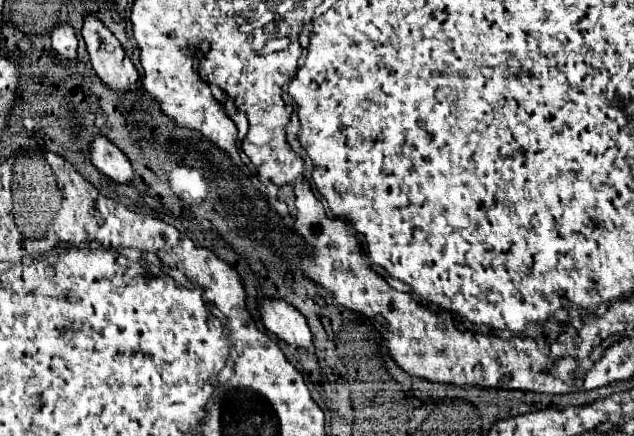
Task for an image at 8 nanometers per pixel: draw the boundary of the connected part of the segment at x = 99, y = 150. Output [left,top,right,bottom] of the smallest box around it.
[90,136,134,184]

